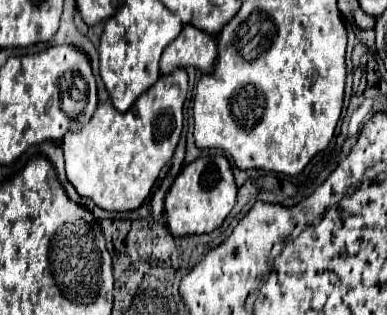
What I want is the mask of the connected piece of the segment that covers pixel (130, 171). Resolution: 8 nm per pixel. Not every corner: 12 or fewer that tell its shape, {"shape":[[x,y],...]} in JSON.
{"shape":[[188,76],[128,112],[100,104],[62,140],[66,178],[104,210],[136,210],[170,162]]}

